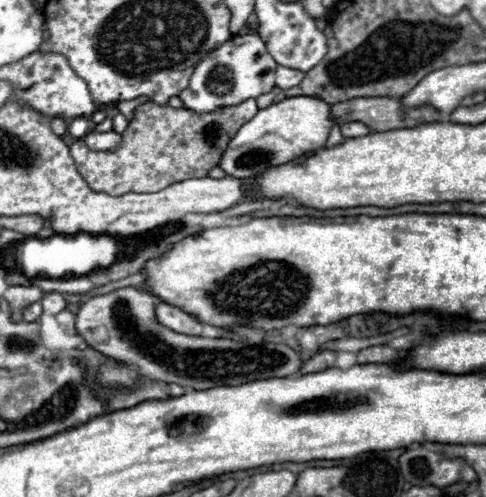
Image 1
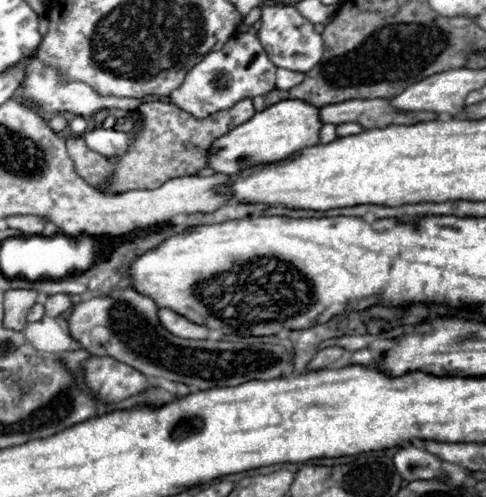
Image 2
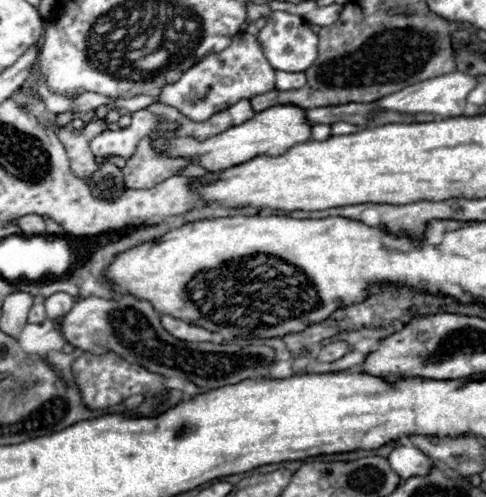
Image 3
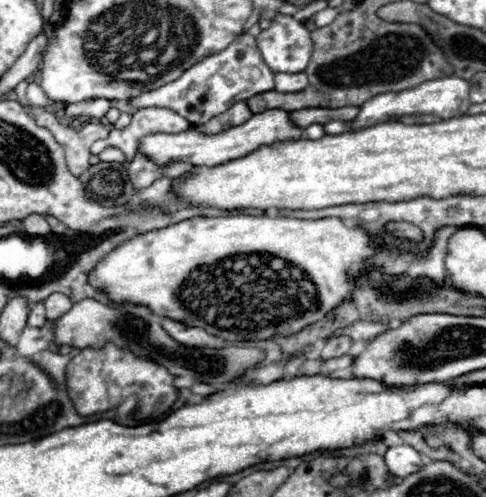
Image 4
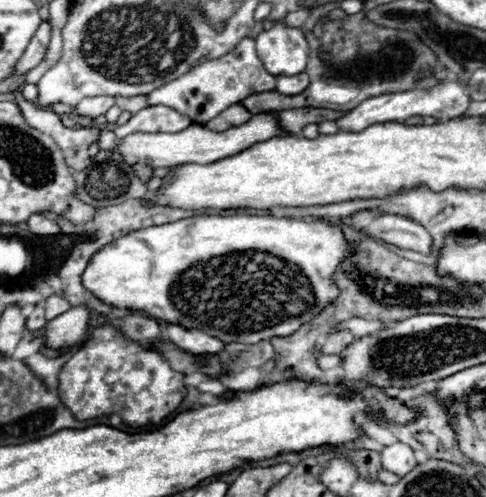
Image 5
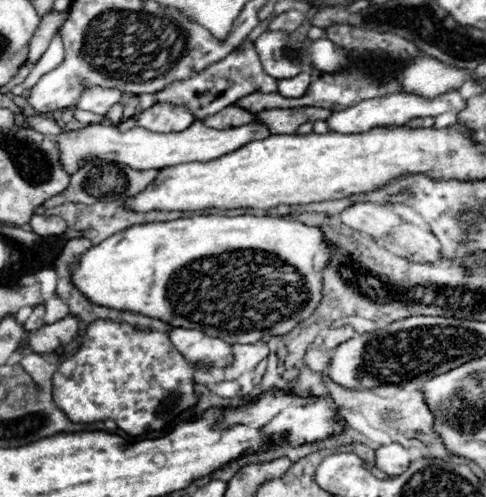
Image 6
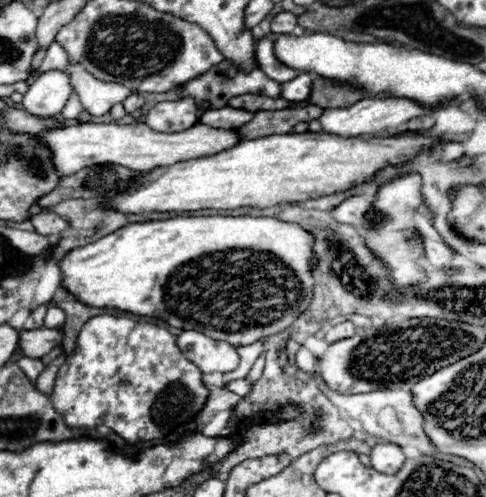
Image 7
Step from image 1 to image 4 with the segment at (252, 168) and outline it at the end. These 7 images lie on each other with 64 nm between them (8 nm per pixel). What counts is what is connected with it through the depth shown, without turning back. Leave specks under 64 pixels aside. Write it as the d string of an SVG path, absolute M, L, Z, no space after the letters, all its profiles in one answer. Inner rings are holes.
M272 108L272 110L264 110L260 114L254 114L248 122L244 122L240 126L232 126L214 136L200 134L196 130L186 130L186 132L178 132L178 134L144 136L144 140L140 140L138 150L144 152L146 156L150 156L158 164L190 162L194 166L220 166L220 164L244 158L244 156L252 154L254 150L258 150L260 146L272 146L274 142L300 140L302 134L304 134L304 130L292 122L288 110Z

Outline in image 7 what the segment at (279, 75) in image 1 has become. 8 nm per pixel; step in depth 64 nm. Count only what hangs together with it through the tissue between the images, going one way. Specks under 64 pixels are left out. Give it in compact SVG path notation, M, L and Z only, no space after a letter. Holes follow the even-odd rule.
M300 72L294 80L288 80L282 84L282 98L294 102L294 104L302 104L308 100L310 94L310 86L312 86L312 74L310 72Z

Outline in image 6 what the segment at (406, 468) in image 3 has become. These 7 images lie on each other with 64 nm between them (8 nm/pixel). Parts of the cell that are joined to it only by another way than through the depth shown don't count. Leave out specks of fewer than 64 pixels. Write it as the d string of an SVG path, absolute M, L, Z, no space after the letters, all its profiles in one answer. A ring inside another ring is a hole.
M388 444L376 450L376 466L386 474L398 476L410 466L410 454L402 444Z

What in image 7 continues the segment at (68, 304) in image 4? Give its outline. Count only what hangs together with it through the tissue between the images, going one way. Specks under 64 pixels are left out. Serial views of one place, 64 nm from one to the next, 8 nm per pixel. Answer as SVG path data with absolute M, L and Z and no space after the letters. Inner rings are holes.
M50 302L50 304L48 304L48 314L46 314L44 326L46 326L46 328L58 328L58 326L64 324L64 320L66 320L64 310L62 310L60 306L56 306L56 304Z

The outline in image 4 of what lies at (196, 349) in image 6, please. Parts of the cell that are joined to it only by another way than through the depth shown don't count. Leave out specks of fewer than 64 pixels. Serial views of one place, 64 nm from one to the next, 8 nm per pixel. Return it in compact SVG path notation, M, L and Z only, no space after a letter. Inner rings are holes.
M164 318L162 320L162 328L174 338L178 340L180 344L186 344L186 346L212 346L212 348L222 348L224 346L224 340L218 338L218 336L212 336L208 334L206 330L202 328L194 328L194 326L186 326L182 322L176 322L176 320L170 320L170 318Z

